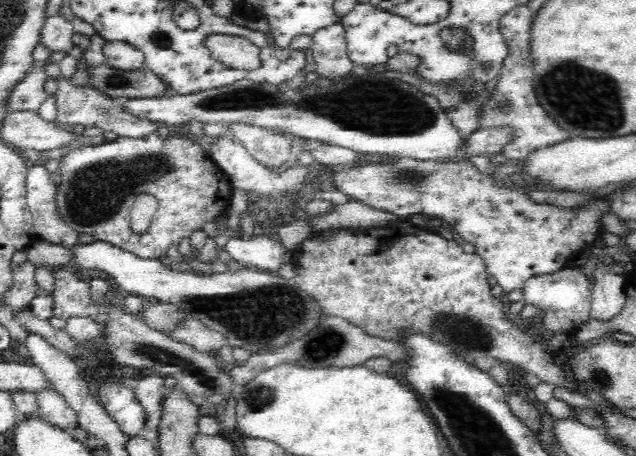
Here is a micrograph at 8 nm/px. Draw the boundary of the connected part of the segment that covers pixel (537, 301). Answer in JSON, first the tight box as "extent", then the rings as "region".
{"extent":[523,267,591,332],"region":[[[566,267],[554,273],[534,275],[526,281],[523,301],[526,304],[534,304],[543,311],[545,316],[542,320],[548,330],[568,332],[570,329],[578,329],[590,317],[591,288],[588,277],[581,269],[581,267]]]}

